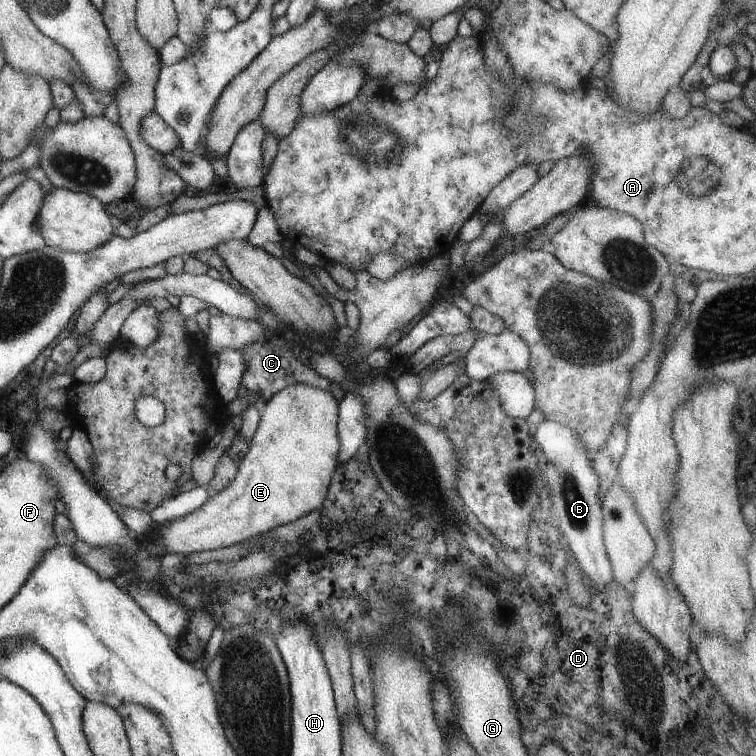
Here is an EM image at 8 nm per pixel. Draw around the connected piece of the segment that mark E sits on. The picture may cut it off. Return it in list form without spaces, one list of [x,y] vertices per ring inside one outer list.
[[[295,384],[274,393],[264,407],[260,408],[259,425],[249,442],[249,451],[243,456],[234,480],[224,490],[210,497],[200,508],[182,518],[165,522],[157,534],[155,543],[176,555],[226,548],[298,520],[315,509],[320,510],[329,484],[332,483],[332,474],[338,467],[338,403],[325,390],[325,384],[318,388]]]

